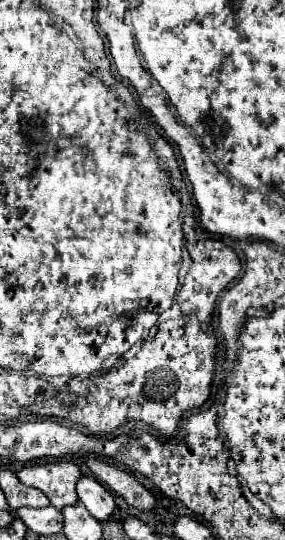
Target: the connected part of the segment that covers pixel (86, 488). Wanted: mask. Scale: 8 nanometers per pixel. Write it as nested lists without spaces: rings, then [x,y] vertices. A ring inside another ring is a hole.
[[[81,477],[79,479],[77,495],[79,495],[79,501],[87,507],[87,511],[97,521],[105,521],[115,509],[115,499],[109,493],[109,489],[103,487],[99,481],[95,481],[93,477]]]

